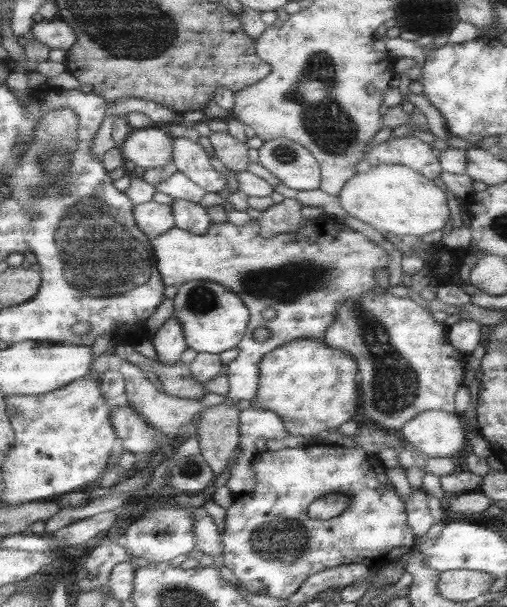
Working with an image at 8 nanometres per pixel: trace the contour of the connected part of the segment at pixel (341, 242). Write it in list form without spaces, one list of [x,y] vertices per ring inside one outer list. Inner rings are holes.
[[[320,214],[317,218],[306,219],[305,225],[289,233],[280,233],[269,239],[260,236],[260,227],[255,220],[244,226],[235,226],[227,223],[213,223],[208,233],[194,234],[181,228],[171,228],[163,235],[151,239],[152,248],[157,258],[157,269],[161,281],[166,285],[181,287],[185,282],[194,280],[209,281],[225,286],[236,293],[243,301],[250,313],[248,328],[241,341],[236,345],[240,351],[237,358],[227,366],[227,379],[229,380],[229,391],[225,396],[244,404],[240,410],[240,447],[241,454],[230,469],[230,478],[226,486],[234,495],[249,492],[254,486],[253,462],[260,453],[255,447],[255,441],[259,437],[268,439],[285,439],[290,433],[284,426],[283,420],[271,410],[261,406],[251,406],[249,403],[257,397],[256,391],[259,385],[259,364],[264,355],[277,349],[289,340],[309,338],[323,341],[324,331],[333,321],[337,307],[350,297],[361,297],[364,293],[371,292],[375,287],[375,272],[381,268],[387,268],[388,255],[381,246],[371,242],[363,234],[347,228],[343,222],[339,222],[329,214]],[[273,308],[277,316],[272,320],[263,318],[263,311]],[[257,327],[266,327],[271,336],[267,336],[262,342],[254,338]]]

